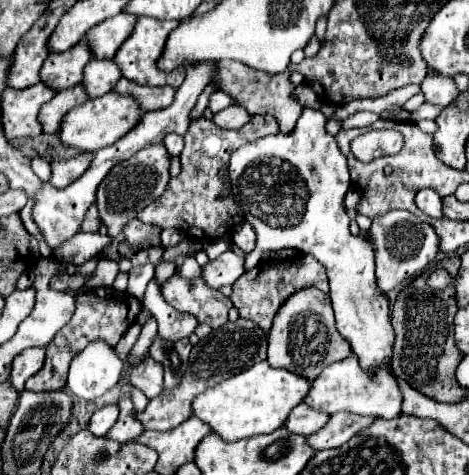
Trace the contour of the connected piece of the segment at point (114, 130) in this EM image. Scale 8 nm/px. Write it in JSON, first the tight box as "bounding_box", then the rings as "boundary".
{"bounding_box":[60,92,142,152],"boundary":[[[108,92],[100,98],[88,100],[84,106],[74,108],[74,112],[66,114],[66,120],[62,122],[60,136],[66,146],[84,150],[84,152],[96,152],[100,148],[106,148],[114,142],[118,142],[126,132],[136,128],[142,120],[142,108],[130,94],[118,94],[118,92]]]}

